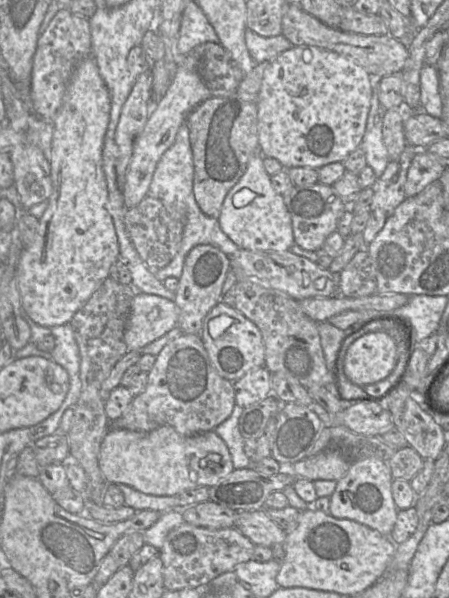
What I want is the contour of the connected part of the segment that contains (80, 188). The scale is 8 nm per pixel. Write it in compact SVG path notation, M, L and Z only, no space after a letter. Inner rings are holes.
M92 55L75 68L53 120L50 162L53 192L48 207L39 218L34 241L24 247L16 270L21 305L38 325L53 327L70 323L91 295L109 277L112 265L120 258L112 217L106 209L107 186L103 171L103 144L110 117L110 94Z

